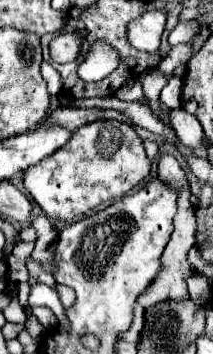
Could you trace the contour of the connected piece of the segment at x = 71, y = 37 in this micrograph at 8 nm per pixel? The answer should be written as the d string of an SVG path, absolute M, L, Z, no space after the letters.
M62 33L62 35L54 37L54 41L50 43L52 61L66 63L66 61L76 59L80 53L80 45L82 45L80 35L74 35L74 33Z

